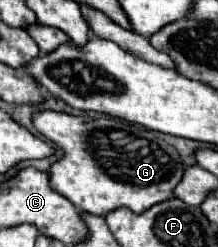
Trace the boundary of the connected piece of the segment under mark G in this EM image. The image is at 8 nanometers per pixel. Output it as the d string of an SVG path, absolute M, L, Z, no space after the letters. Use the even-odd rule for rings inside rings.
M40 111L34 115L34 125L50 143L64 151L64 157L50 169L52 187L84 213L102 217L120 207L142 213L156 203L174 199L174 189L186 171L176 149L160 133L116 117L100 115L90 119Z

